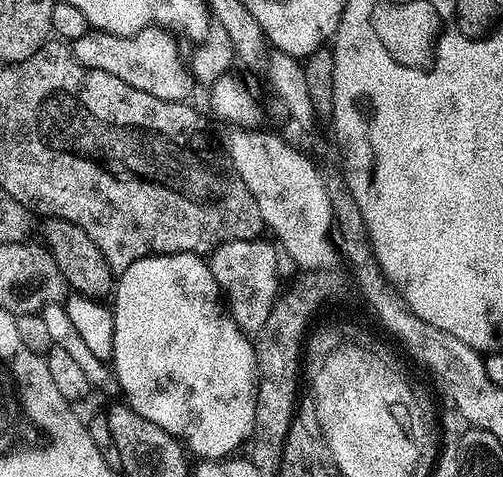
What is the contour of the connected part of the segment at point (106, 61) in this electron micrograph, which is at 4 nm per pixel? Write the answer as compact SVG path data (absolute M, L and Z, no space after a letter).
M155 26L143 28L133 36L115 36L110 32L89 30L82 38L71 41L72 56L82 66L94 70L106 70L106 74L114 74L114 78L122 78L134 90L142 90L146 94L154 94L154 98L163 100L189 99L194 77L189 65L180 57L177 37L173 33Z

